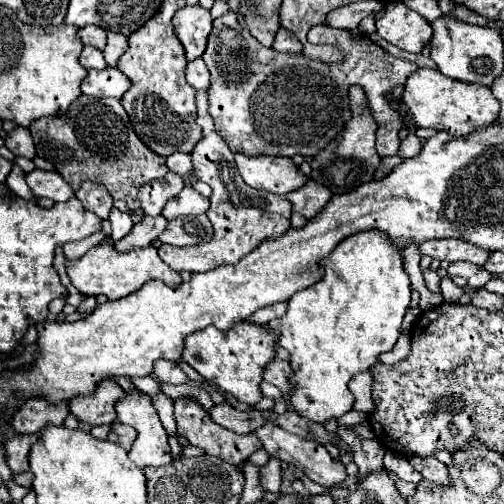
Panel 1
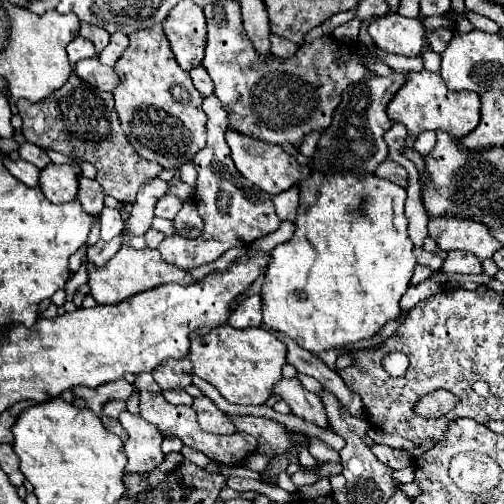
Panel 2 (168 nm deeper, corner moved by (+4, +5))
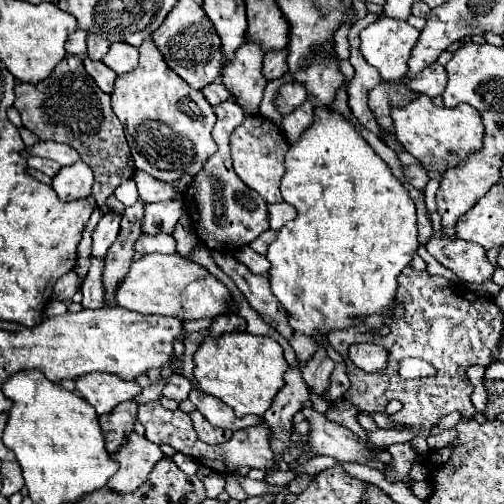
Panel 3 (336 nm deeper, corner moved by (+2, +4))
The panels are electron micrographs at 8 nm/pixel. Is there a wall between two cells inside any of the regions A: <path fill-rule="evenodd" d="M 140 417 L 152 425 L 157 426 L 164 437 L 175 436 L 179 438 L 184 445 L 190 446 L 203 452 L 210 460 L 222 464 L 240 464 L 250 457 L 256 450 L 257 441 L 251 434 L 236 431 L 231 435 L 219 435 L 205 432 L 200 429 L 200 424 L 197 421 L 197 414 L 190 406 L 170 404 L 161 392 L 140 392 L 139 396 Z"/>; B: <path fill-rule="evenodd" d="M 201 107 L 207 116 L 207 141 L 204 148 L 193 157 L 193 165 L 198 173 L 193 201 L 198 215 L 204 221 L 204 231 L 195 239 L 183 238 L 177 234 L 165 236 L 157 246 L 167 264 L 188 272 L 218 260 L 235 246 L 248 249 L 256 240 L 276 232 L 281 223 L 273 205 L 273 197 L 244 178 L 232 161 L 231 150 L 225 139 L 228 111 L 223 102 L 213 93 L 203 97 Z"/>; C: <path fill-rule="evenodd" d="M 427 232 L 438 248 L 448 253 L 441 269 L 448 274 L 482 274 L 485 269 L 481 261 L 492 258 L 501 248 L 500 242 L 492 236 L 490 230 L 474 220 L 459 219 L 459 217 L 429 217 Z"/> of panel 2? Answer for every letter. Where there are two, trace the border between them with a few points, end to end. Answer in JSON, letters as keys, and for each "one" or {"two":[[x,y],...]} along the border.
{"A":"one","B":"one","C":{"two":[[448,253],[459,249],[473,254],[480,261]]}}

